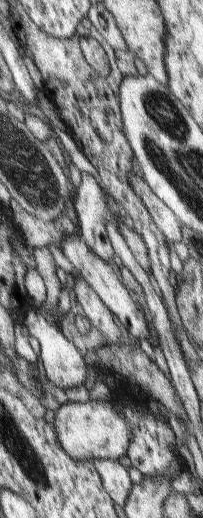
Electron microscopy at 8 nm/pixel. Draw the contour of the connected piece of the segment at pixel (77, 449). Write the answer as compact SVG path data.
M110 401L69 402L56 412L56 427L65 449L78 460L119 460L130 450L131 425Z

